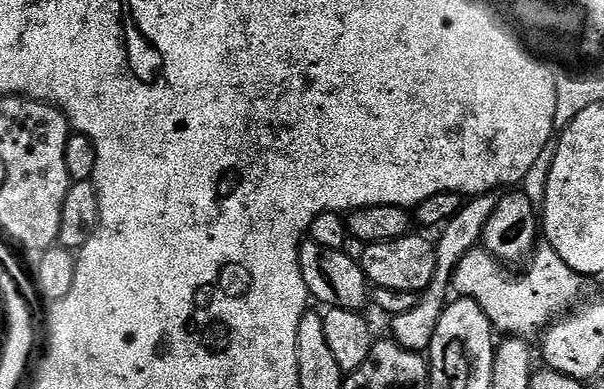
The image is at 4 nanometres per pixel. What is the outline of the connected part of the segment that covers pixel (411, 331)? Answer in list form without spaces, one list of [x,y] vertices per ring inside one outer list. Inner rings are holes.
[[[478,194],[470,197],[462,205],[461,211],[450,222],[445,223],[440,231],[440,234],[442,233],[441,239],[436,239],[435,242],[437,248],[437,271],[433,277],[433,283],[429,285],[428,290],[418,297],[415,308],[411,308],[411,312],[392,315],[392,341],[398,342],[399,345],[408,350],[428,351],[431,340],[435,336],[436,324],[439,323],[441,313],[445,310],[447,299],[451,294],[453,275],[457,267],[460,266],[461,259],[464,258],[465,254],[469,250],[478,249],[485,232],[487,220],[491,216],[491,212],[495,212],[496,207],[497,198],[493,194]]]

